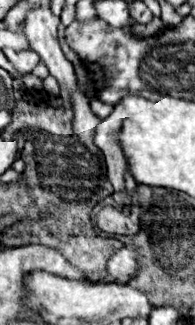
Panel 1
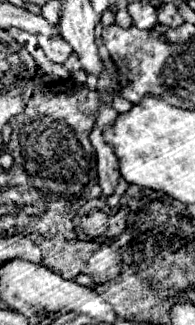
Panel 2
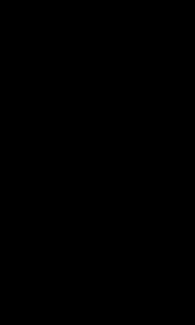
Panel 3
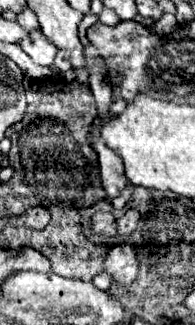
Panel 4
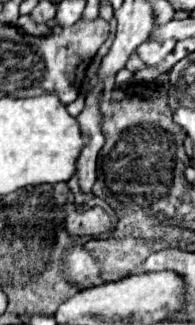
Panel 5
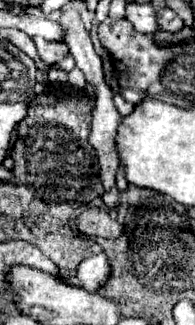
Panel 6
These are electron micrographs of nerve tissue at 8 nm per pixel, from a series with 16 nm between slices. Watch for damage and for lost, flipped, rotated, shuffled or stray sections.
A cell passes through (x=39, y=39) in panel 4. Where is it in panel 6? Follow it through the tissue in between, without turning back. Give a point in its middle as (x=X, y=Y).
(x=52, y=53)

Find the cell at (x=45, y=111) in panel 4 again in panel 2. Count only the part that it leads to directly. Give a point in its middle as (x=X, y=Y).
(x=56, y=166)

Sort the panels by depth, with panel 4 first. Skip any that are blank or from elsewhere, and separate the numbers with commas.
4, 2, 5, 1, 6

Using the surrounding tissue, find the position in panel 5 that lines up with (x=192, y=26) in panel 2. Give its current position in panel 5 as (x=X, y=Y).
(x=22, y=17)

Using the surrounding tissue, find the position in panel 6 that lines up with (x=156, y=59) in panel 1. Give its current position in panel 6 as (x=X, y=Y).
(x=180, y=66)

